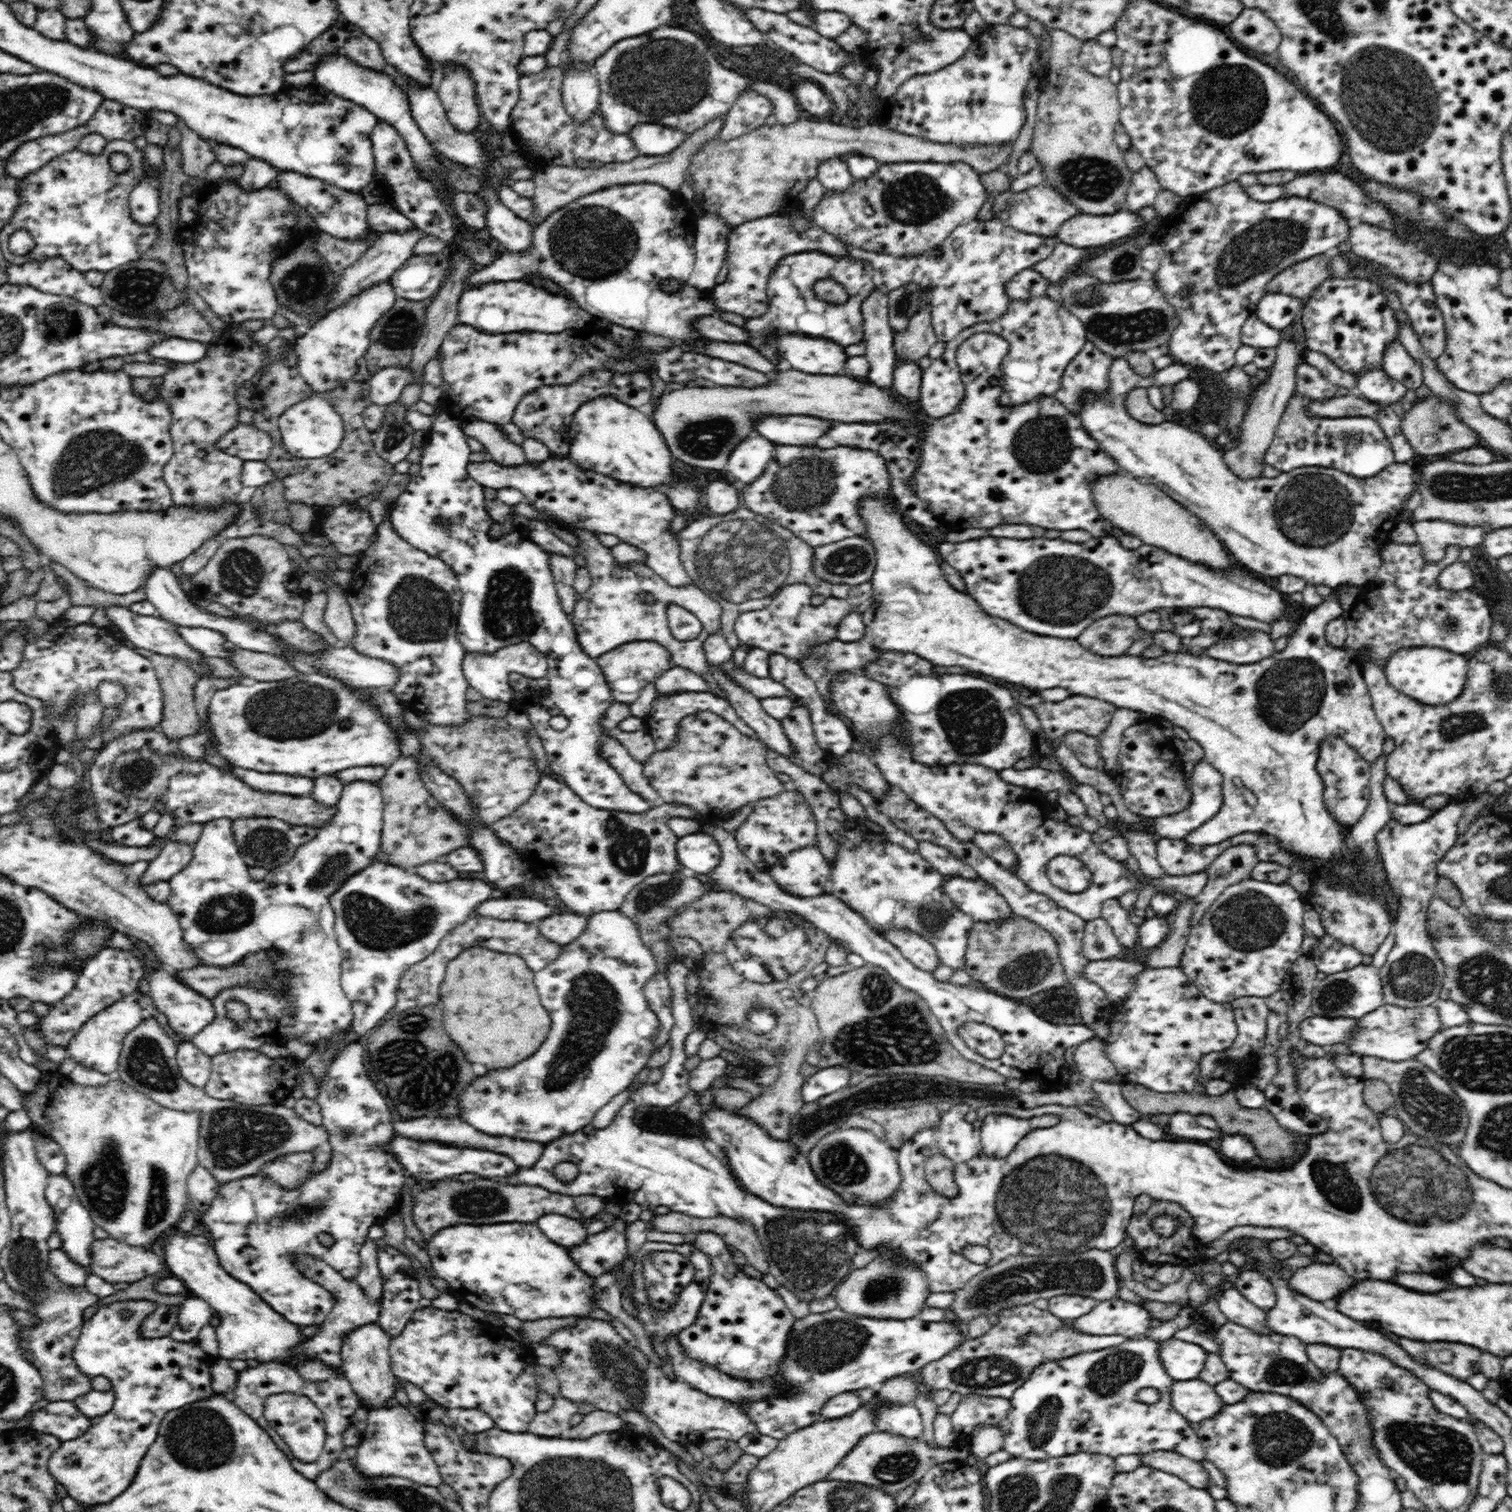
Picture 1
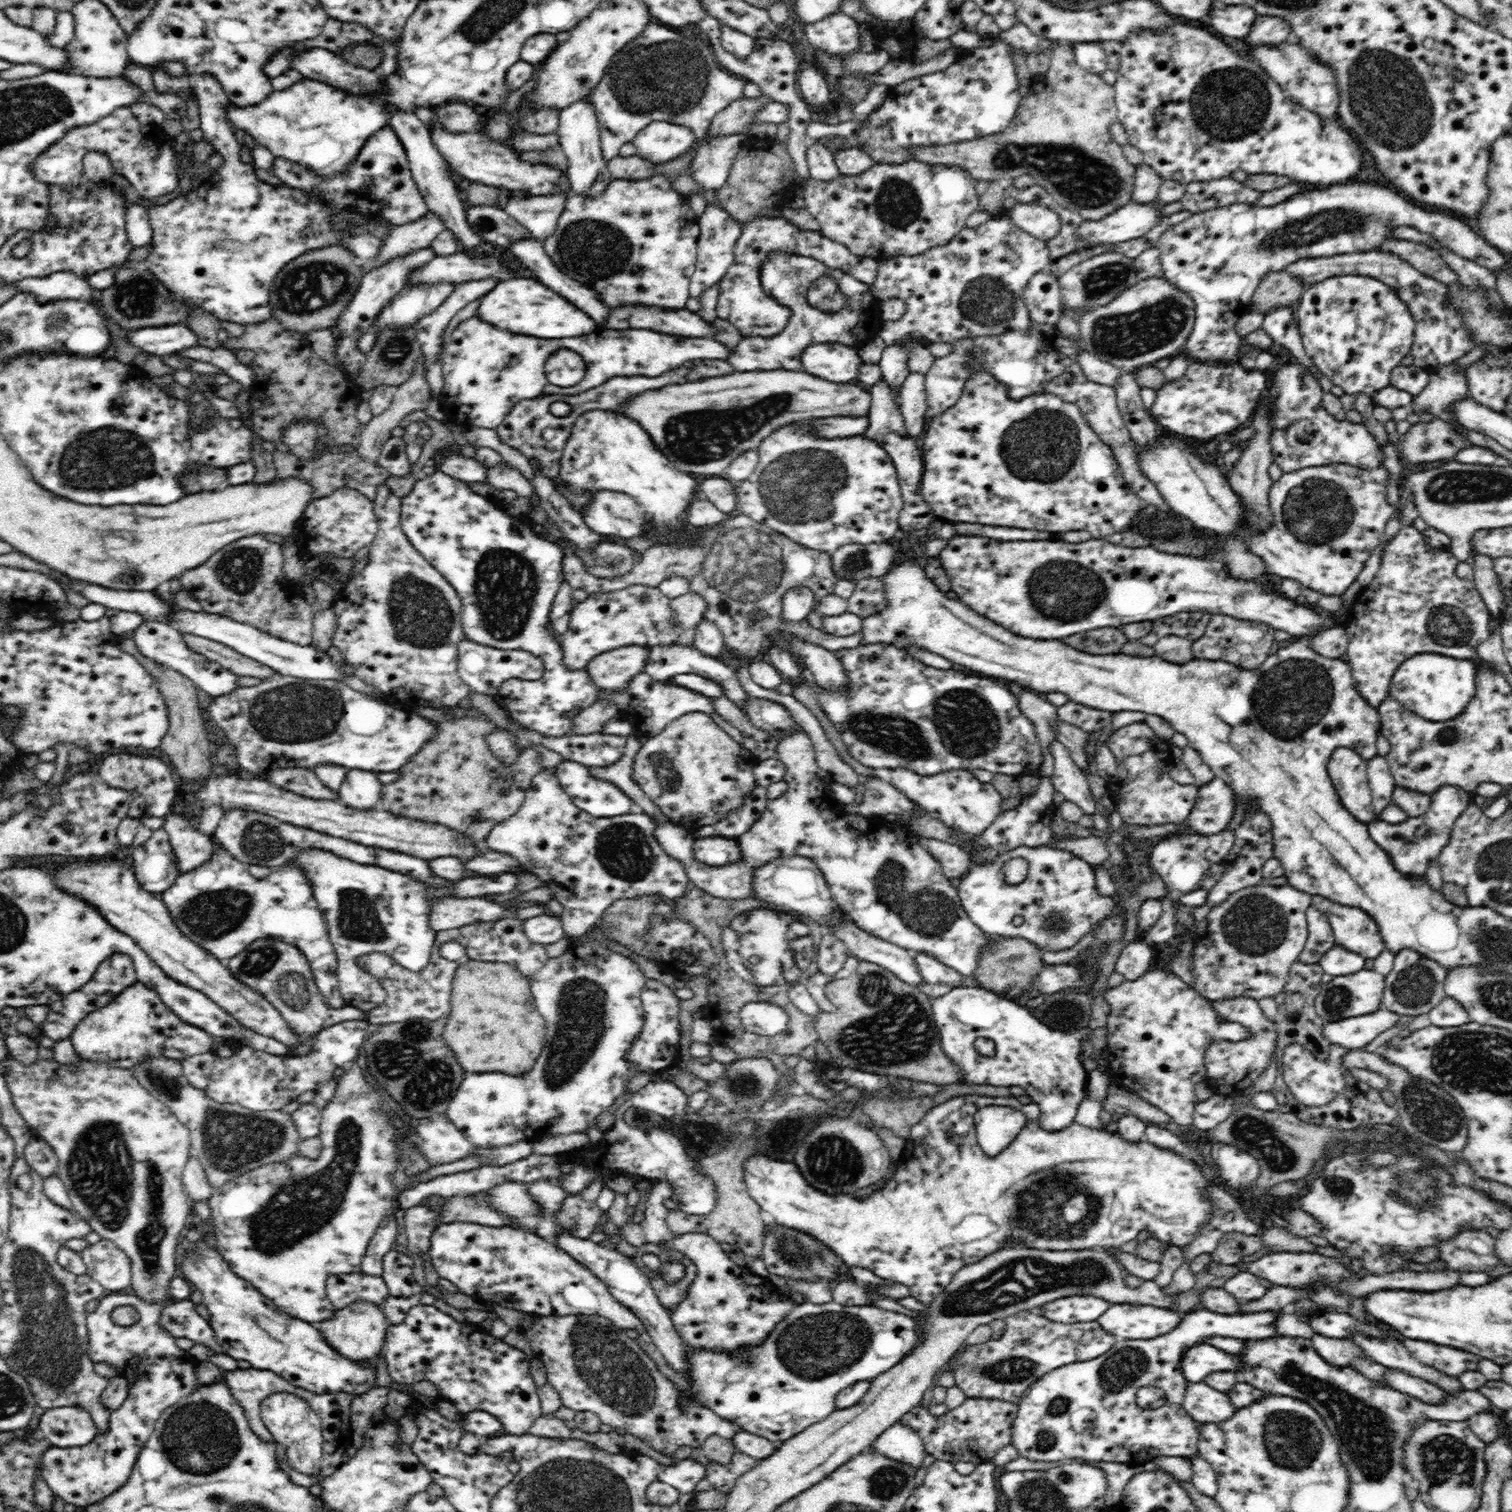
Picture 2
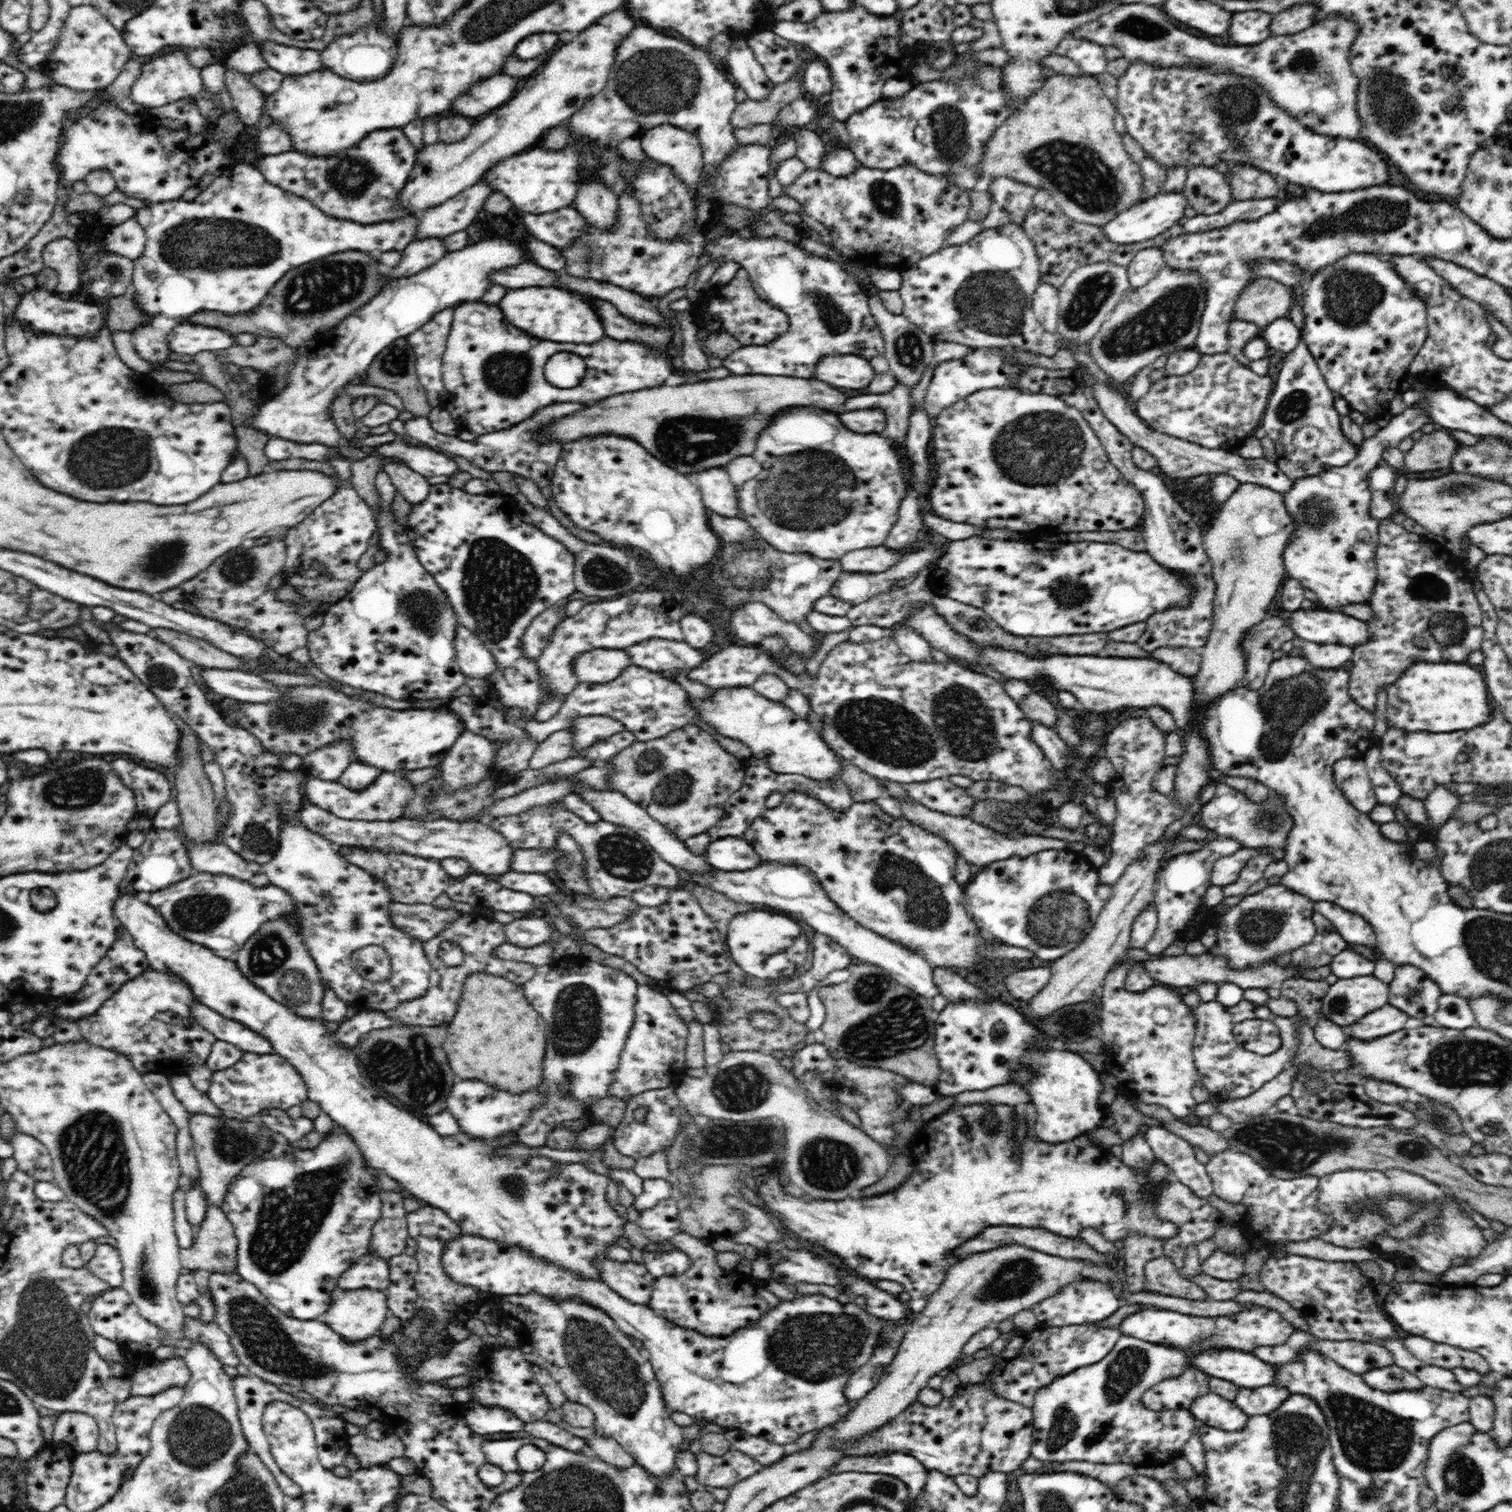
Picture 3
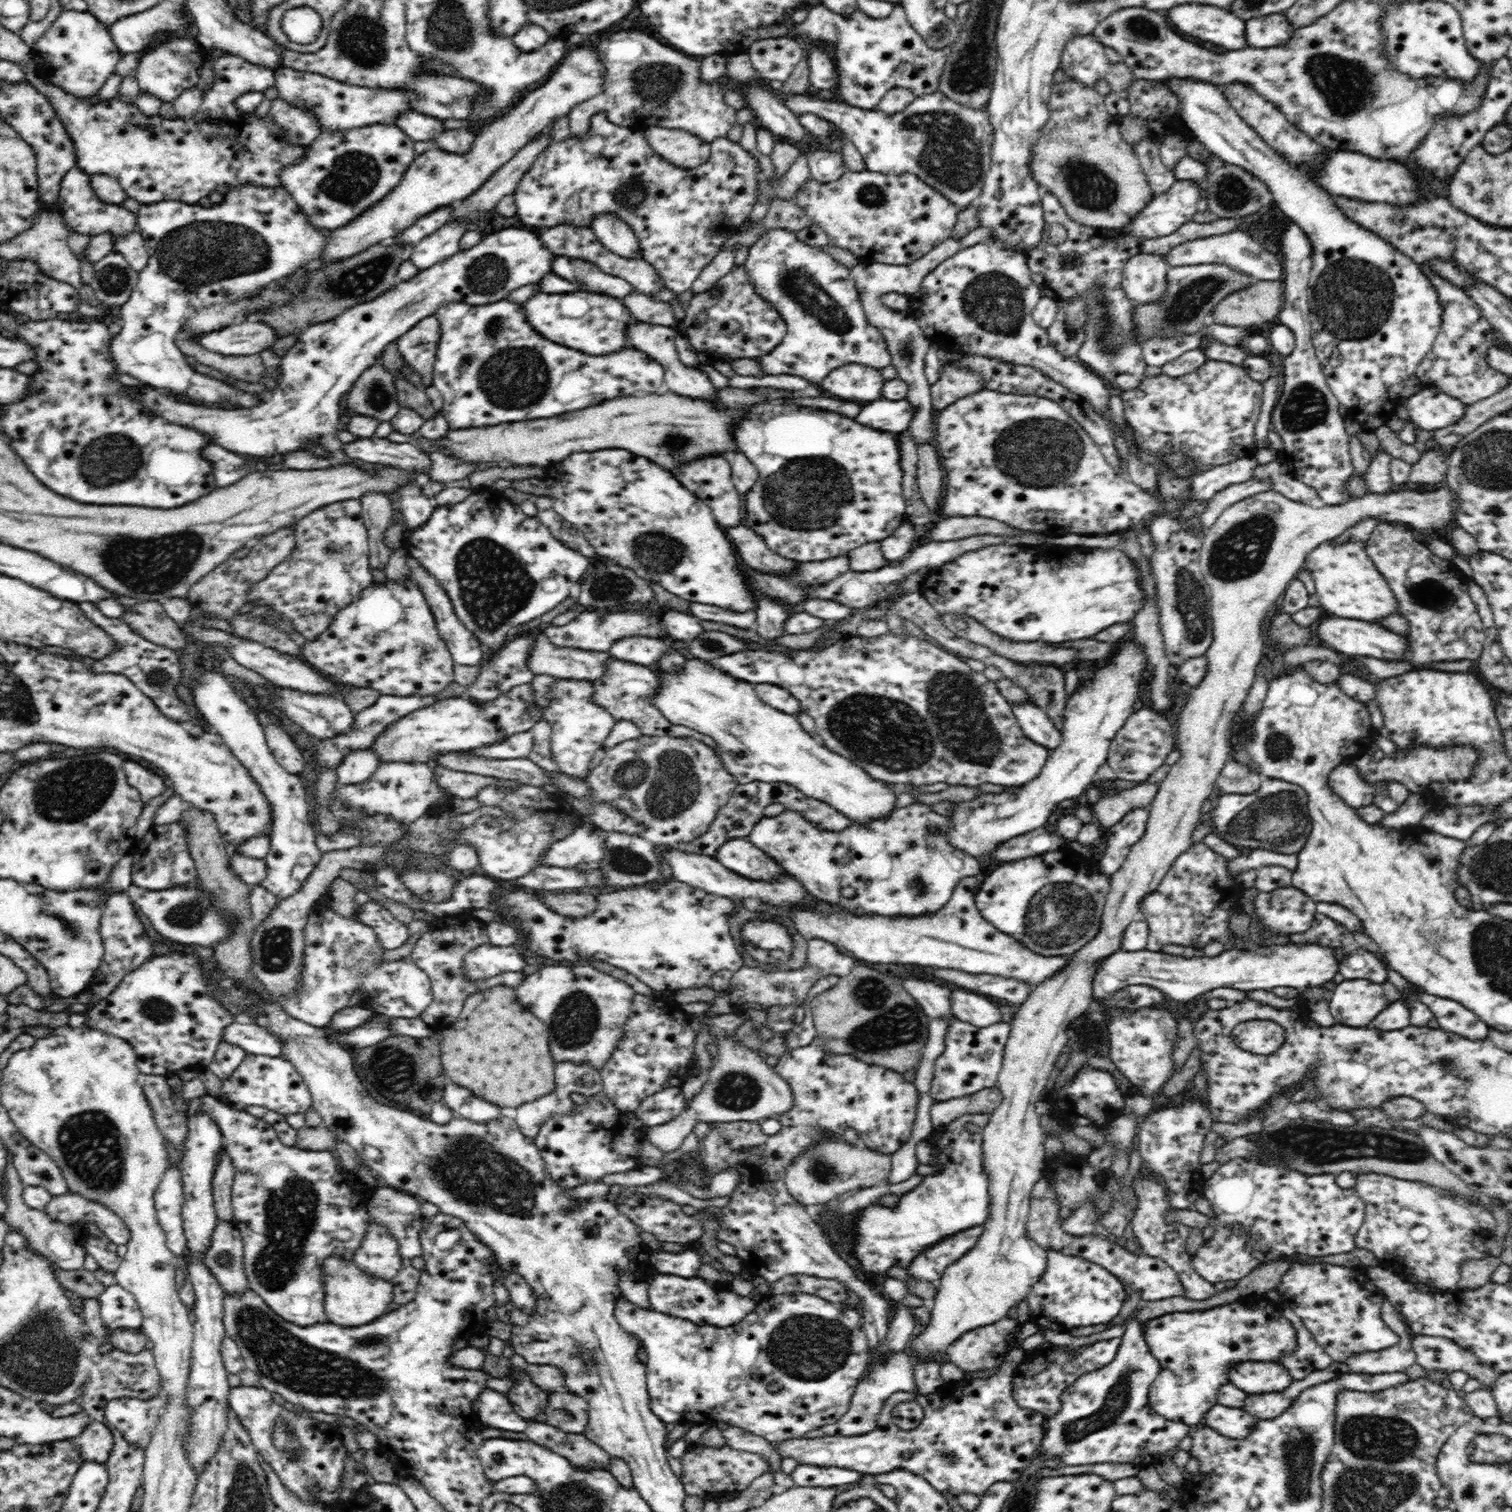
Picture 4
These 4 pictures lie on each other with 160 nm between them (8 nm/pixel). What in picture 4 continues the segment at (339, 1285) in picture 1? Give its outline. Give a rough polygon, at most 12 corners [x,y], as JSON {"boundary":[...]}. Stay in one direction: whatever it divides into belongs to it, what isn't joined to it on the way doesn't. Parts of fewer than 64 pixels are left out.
{"boundary":[[372,1220],[352,1259],[391,1280],[403,1266],[393,1232]]}

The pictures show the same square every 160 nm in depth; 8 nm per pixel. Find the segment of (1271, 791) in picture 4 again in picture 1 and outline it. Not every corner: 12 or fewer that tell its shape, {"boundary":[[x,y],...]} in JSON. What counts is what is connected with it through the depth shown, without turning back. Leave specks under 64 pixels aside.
{"boundary":[[1208,761],[1191,775],[1191,803],[1155,818],[1161,838],[1182,838],[1219,813],[1223,776]]}

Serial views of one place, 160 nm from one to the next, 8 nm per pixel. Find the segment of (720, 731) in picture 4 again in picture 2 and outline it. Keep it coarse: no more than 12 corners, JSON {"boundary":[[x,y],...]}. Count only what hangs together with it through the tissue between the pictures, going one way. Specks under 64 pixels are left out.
{"boundary":[[749,697],[738,709],[780,742],[803,731],[783,704]]}

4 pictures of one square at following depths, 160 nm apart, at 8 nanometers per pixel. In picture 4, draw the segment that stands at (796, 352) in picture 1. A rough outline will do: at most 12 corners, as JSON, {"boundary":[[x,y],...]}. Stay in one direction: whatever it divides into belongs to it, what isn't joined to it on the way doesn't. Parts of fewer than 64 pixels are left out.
{"boundary":[[847,364],[832,370],[822,388],[842,400],[883,398],[878,369]]}

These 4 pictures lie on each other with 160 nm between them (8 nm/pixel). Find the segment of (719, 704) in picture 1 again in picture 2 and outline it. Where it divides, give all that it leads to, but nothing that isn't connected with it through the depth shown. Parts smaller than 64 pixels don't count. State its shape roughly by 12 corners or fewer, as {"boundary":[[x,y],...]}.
{"boundary":[[644,671],[623,692],[599,689],[639,739],[686,713],[704,712],[742,744],[710,697]]}

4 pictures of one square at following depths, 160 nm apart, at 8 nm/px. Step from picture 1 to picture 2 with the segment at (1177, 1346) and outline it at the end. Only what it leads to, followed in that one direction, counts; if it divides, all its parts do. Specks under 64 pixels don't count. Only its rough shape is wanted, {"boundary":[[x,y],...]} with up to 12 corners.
{"boundary":[[1204,1343],[1186,1352],[1182,1371],[1188,1383],[1214,1372],[1240,1374],[1238,1354]]}

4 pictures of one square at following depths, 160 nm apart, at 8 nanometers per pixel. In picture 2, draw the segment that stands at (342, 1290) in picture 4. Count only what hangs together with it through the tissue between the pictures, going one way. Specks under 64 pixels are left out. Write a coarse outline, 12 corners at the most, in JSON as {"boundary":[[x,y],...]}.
{"boundary":[[352,1301],[317,1323],[354,1362],[381,1355],[390,1322],[380,1305]]}

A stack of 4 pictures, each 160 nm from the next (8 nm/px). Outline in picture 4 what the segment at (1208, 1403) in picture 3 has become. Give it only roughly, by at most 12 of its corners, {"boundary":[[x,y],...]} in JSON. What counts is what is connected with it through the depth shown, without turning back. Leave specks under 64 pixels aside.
{"boundary":[[1216,1404],[1206,1427],[1225,1438],[1248,1438],[1259,1420],[1240,1408]]}

